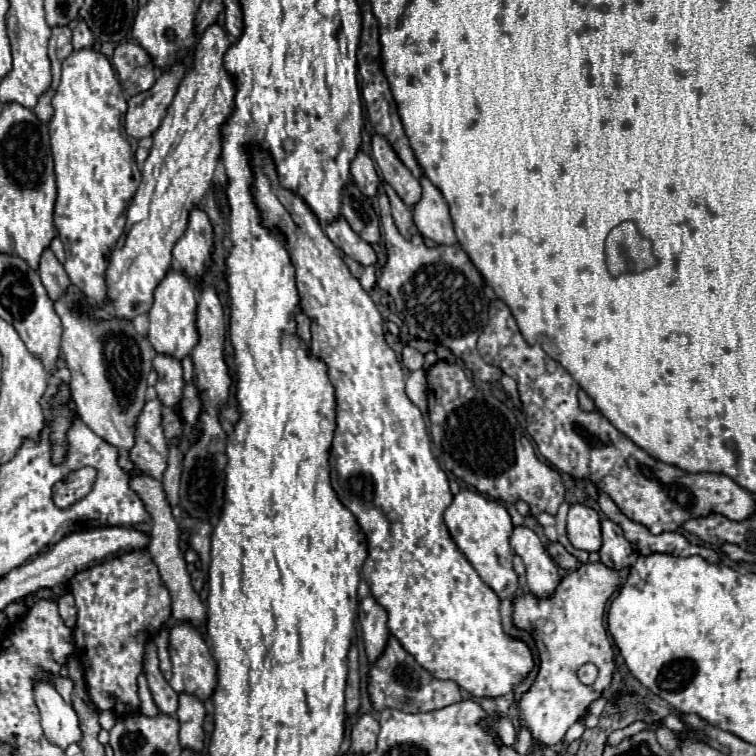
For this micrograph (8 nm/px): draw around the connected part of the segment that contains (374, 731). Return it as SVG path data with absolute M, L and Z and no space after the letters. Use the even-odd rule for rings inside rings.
M362 715L354 727L352 727L352 751L360 755L368 755L376 749L376 737L378 737L380 725L372 715Z

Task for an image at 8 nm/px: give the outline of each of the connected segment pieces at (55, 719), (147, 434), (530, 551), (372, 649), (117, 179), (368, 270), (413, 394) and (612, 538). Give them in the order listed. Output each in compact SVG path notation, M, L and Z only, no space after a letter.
M34 681L34 699L40 711L42 729L54 745L66 749L70 743L80 741L78 717L60 693L46 681Z
M158 397L146 401L138 415L134 429L134 447L128 451L128 459L142 475L162 481L162 473L168 461L168 443L160 425Z
M522 525L514 527L510 545L524 559L526 585L530 593L538 599L548 599L556 591L560 583L560 575L558 575L556 563L542 547L538 535L528 527L522 527Z
M368 595L360 601L358 619L362 627L366 657L368 657L368 663L372 665L384 653L386 641L390 637L390 631L386 627L386 611L374 601L372 595Z
M94 49L74 51L62 63L62 79L52 99L52 107L54 107L54 117L50 121L50 147L54 155L54 171L58 185L58 197L54 205L54 227L66 251L64 269L70 281L78 285L78 289L82 289L86 297L102 305L108 301L106 267L110 261L110 253L116 241L120 239L120 235L124 233L126 211L142 179L134 157L138 141L128 137L124 131L126 99L122 95L122 87L116 79L116 73L108 63L108 59Z
M374 265L364 267L364 273L362 273L362 277L360 277L360 285L362 285L366 291L370 291L370 289L376 285L376 267L374 267Z
M418 369L418 371L412 371L406 379L406 395L408 399L422 411L426 413L426 371L424 369Z
M610 519L602 521L602 537L604 537L604 541L602 541L602 549L598 553L600 553L600 561L606 567L620 571L624 567L630 567L638 559L638 553L634 553L634 549L626 541L622 529L614 521L610 521Z

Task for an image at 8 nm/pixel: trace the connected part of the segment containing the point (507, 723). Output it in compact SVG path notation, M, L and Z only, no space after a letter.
M500 715L496 721L498 721L498 723L496 723L496 733L500 735L502 743L504 743L504 745L514 745L514 741L516 741L516 731L514 731L514 727L512 727L512 721L510 721L506 715Z

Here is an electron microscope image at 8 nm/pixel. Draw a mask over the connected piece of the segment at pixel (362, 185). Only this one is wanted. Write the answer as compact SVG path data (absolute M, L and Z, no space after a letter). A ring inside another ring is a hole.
M358 151L354 161L350 163L350 173L352 173L352 179L356 183L356 187L366 195L366 197L374 197L376 191L378 191L378 185L380 185L380 179L378 179L378 173L374 169L374 163L372 159Z

